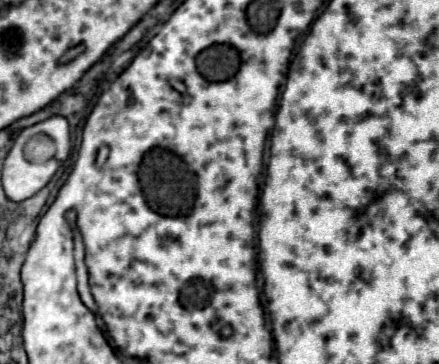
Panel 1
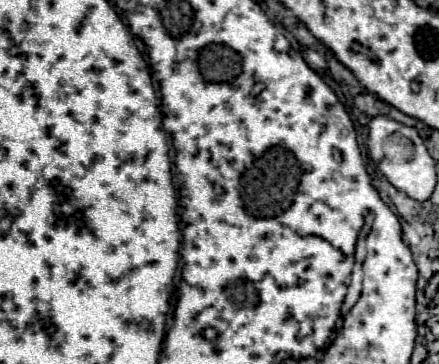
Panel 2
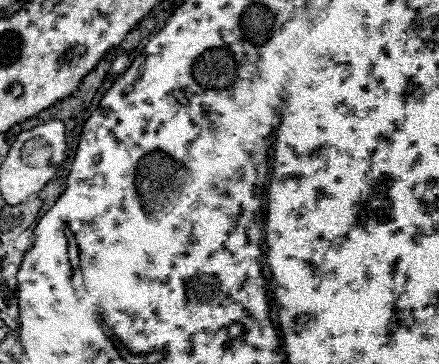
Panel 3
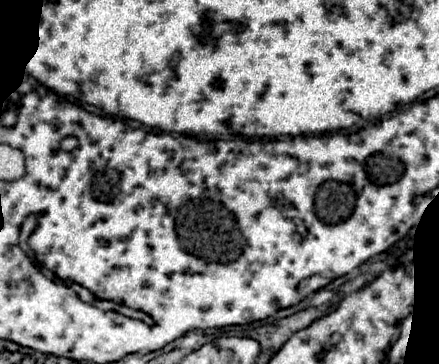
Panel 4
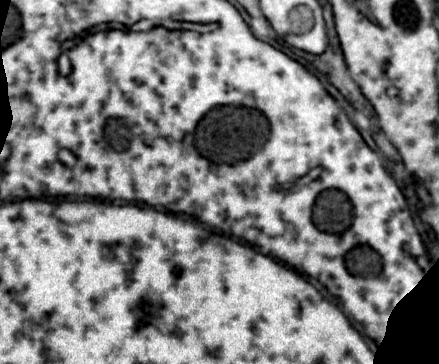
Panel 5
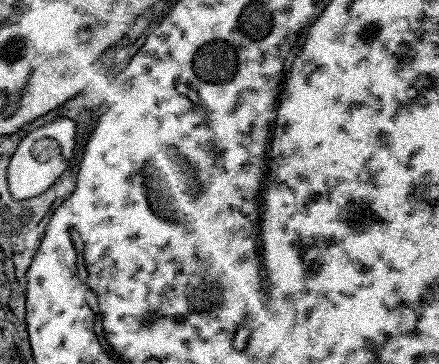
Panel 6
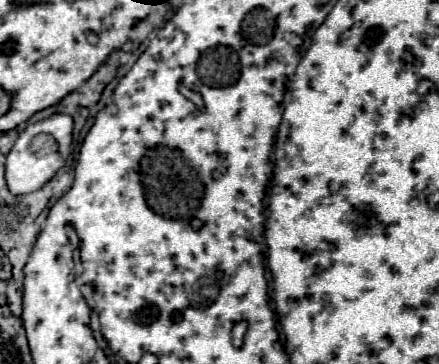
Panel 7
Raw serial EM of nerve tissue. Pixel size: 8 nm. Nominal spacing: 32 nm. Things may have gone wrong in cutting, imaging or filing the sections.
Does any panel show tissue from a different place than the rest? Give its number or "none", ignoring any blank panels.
none

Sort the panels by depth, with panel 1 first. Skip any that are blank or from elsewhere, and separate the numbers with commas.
1, 2, 3, 4, 5, 6, 7

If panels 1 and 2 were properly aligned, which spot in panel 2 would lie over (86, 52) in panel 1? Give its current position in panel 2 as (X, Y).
(352, 52)

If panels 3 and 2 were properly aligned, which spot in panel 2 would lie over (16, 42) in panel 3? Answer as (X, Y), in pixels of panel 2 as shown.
(418, 38)

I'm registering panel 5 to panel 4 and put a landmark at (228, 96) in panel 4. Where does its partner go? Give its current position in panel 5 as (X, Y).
(193, 265)

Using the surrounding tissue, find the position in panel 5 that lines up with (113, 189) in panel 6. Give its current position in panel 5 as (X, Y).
(245, 75)

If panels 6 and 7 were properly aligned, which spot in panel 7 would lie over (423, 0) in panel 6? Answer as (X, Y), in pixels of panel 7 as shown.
(426, 3)

